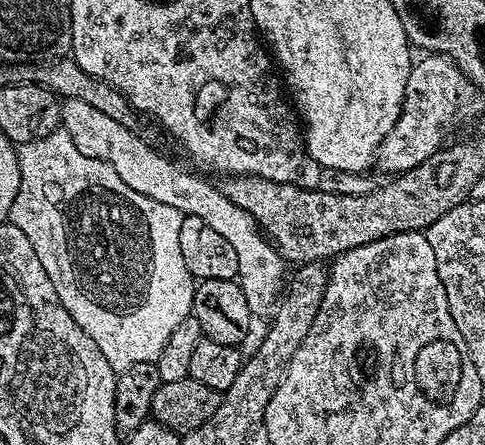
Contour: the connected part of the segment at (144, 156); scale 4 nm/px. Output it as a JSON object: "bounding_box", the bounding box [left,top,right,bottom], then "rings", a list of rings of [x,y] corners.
{"bounding_box":[61,98,284,315],"rings":[[[64,98],[61,102],[63,116],[62,129],[66,130],[73,144],[85,156],[93,156],[93,160],[110,162],[111,167],[133,192],[141,192],[149,196],[149,200],[157,200],[161,204],[169,204],[169,208],[177,208],[184,216],[197,216],[209,224],[215,232],[225,236],[229,244],[233,244],[233,252],[237,252],[237,281],[245,292],[245,300],[249,304],[252,315],[270,315],[276,309],[275,297],[283,286],[284,258],[271,242],[271,239],[259,229],[259,225],[243,208],[237,208],[229,196],[225,196],[218,185],[206,182],[187,170],[178,170],[163,154],[158,154],[143,138],[138,138],[130,129],[130,125],[113,120],[113,116],[105,116],[105,112],[93,108],[93,104],[85,104],[85,100]]]}

